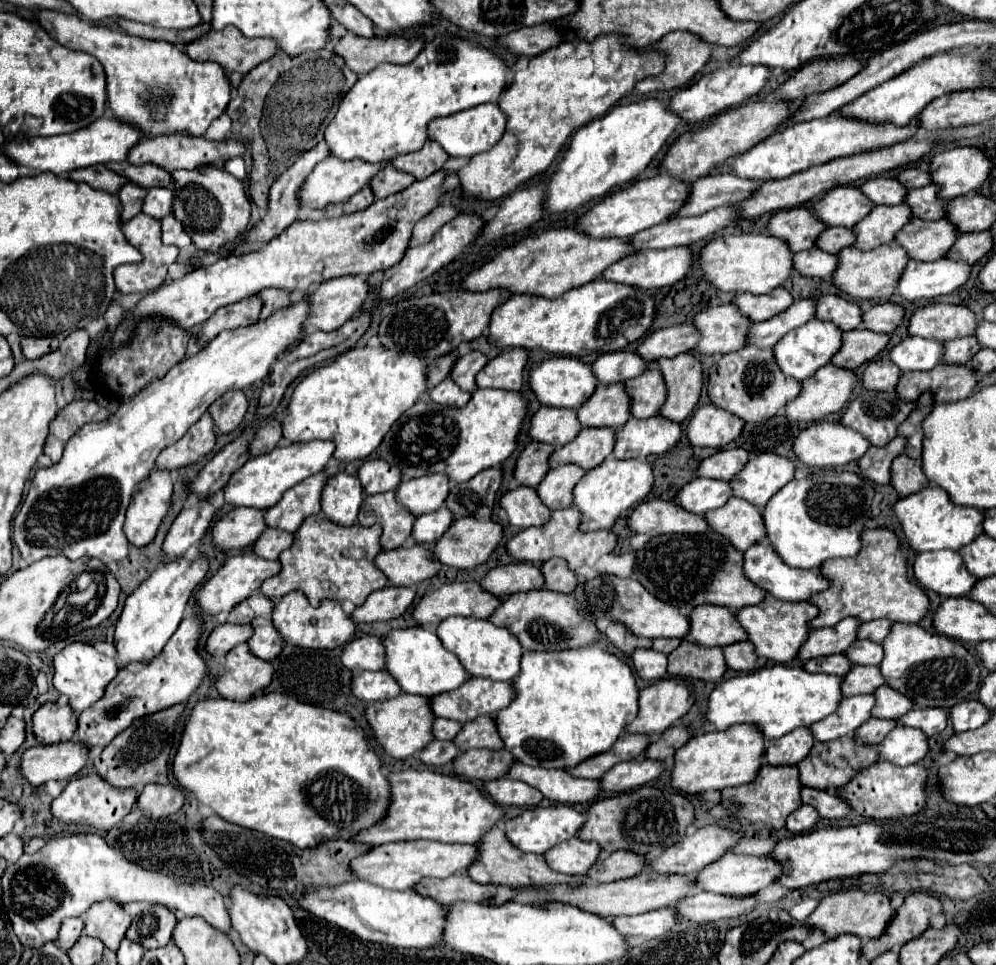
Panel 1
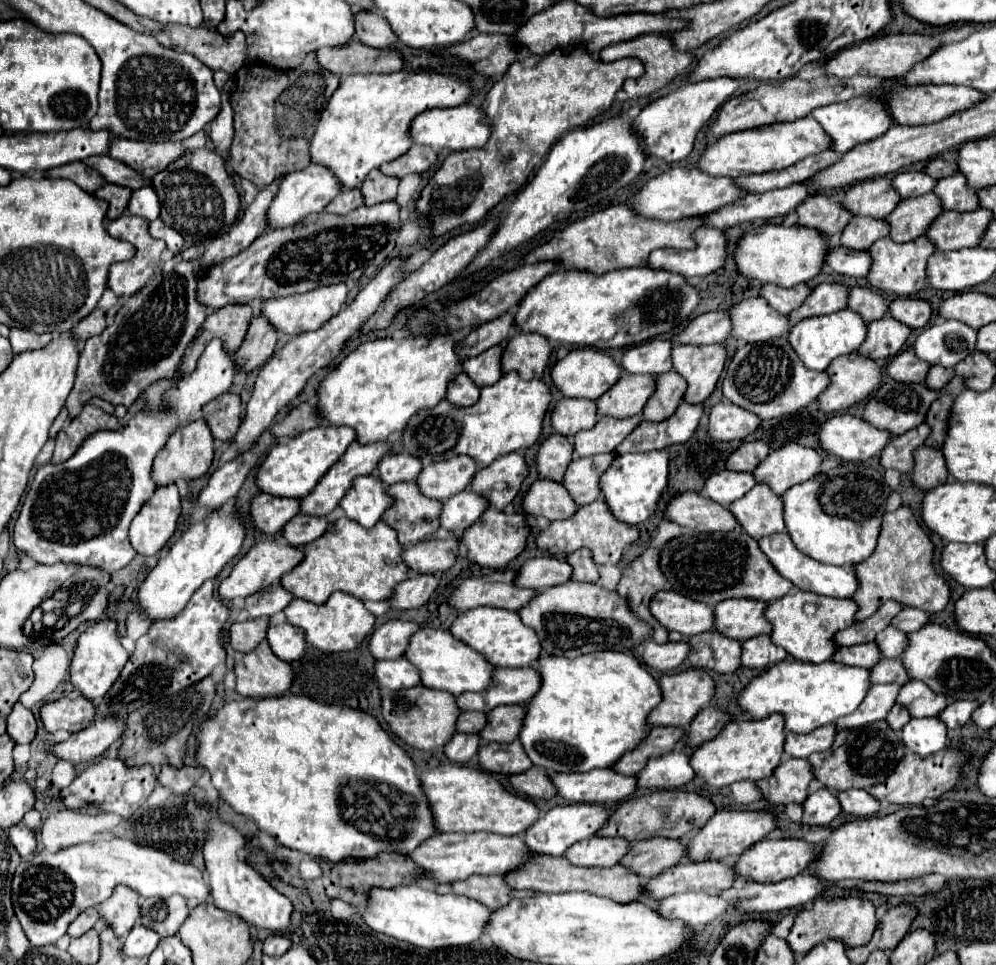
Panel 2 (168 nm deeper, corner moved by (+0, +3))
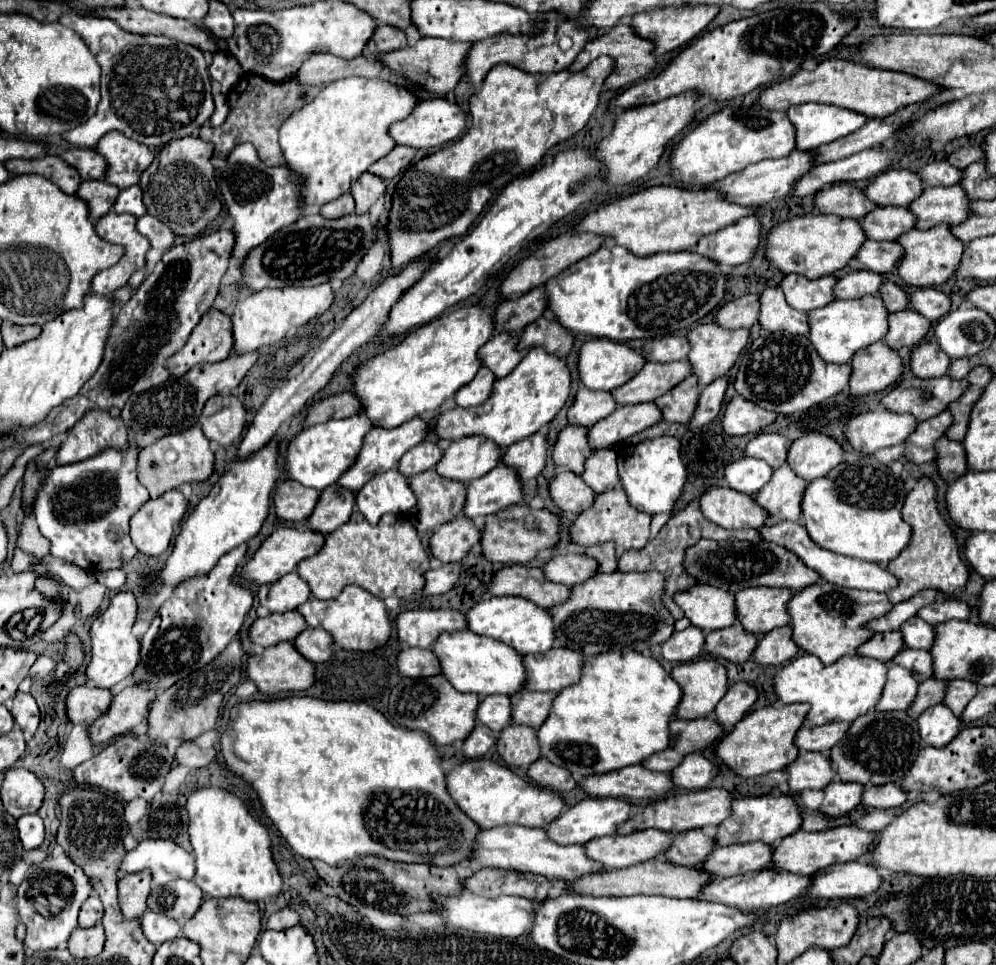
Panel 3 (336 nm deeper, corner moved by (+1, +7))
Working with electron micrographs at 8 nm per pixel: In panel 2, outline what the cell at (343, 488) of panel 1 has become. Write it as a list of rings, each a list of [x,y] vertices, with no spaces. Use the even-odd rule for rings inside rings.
[[[360,476],[340,502],[340,508],[348,518],[356,520],[364,528],[372,528],[392,506],[392,496],[386,492],[384,482],[378,476]]]

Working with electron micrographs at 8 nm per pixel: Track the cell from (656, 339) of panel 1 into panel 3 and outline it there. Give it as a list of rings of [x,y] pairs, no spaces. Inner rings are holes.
[[[757,294],[731,300],[717,310],[713,322],[723,330],[751,328],[757,322],[757,300],[759,300]]]

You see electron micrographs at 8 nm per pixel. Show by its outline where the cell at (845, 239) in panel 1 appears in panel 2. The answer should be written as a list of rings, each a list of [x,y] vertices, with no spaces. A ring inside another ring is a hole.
[[[854,216],[852,222],[844,228],[840,244],[848,248],[868,250],[870,244],[874,244],[880,238],[886,238],[888,234],[890,234],[890,224],[886,220],[870,216]]]

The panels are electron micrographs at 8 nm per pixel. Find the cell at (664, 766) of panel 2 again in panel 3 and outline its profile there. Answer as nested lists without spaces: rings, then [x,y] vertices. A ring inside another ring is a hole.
[[[693,752],[685,756],[683,762],[669,772],[669,778],[673,786],[679,790],[701,790],[709,784],[713,770],[715,770],[713,762]]]

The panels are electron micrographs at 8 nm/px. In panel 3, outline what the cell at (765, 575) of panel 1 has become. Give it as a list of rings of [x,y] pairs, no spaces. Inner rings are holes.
[[[785,522],[785,524],[775,524],[775,526],[761,526],[759,528],[761,538],[767,542],[775,542],[783,548],[787,548],[789,552],[793,552],[807,568],[815,570],[825,582],[833,584],[833,586],[841,586],[841,588],[857,588],[857,590],[877,590],[877,592],[885,592],[893,586],[897,586],[897,580],[893,576],[889,576],[889,572],[885,572],[883,566],[873,564],[873,562],[865,562],[865,560],[853,560],[853,558],[845,558],[845,556],[837,556],[835,552],[829,552],[825,548],[817,548],[817,544],[813,544],[809,540],[809,534],[805,532],[805,528],[799,522]]]

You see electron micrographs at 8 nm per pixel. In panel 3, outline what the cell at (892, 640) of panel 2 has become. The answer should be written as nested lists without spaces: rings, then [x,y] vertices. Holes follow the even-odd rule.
[[[909,618],[899,628],[903,636],[905,648],[917,648],[917,650],[929,650],[933,644],[933,626],[925,624],[919,618]]]

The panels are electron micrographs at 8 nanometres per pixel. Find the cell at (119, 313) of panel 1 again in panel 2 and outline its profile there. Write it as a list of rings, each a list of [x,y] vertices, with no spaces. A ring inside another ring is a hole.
[[[276,178],[270,186],[258,192],[256,200],[244,210],[244,214],[230,226],[226,234],[206,240],[202,244],[190,246],[188,250],[166,260],[154,272],[152,280],[146,282],[142,290],[138,290],[134,296],[130,296],[124,302],[114,322],[106,326],[102,334],[86,340],[82,356],[80,356],[78,378],[76,378],[74,390],[70,392],[66,400],[68,420],[72,420],[72,416],[78,416],[78,412],[90,398],[98,396],[110,402],[112,406],[118,406],[118,404],[132,406],[134,400],[152,382],[160,378],[176,376],[176,366],[180,364],[186,346],[194,340],[198,328],[208,316],[208,308],[200,304],[196,298],[200,274],[206,268],[212,268],[220,264],[222,260],[228,260],[236,256],[238,252],[246,250],[260,234],[264,234],[266,210],[278,190],[278,184],[276,184],[278,180],[280,178]]]

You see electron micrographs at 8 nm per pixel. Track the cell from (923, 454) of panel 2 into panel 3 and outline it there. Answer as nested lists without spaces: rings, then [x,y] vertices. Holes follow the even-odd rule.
[[[939,438],[935,442],[935,452],[937,452],[935,466],[937,466],[939,476],[945,482],[953,482],[953,480],[957,480],[959,476],[963,476],[967,472],[967,468],[965,468],[965,450],[963,450],[961,442]]]

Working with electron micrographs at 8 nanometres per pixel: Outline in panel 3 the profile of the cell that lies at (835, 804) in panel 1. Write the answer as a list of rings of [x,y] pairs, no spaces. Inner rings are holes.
[[[885,784],[885,786],[877,786],[871,788],[867,786],[861,794],[861,804],[863,806],[871,806],[871,808],[897,808],[907,800],[907,794],[901,792],[899,786],[895,784]]]

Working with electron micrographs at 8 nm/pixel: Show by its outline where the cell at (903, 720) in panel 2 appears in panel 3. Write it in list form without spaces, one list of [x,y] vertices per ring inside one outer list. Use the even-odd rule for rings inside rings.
[[[933,678],[921,682],[921,684],[919,684],[919,690],[917,690],[917,696],[915,696],[913,704],[909,706],[907,714],[913,716],[913,718],[917,718],[925,708],[935,706],[937,702],[941,702],[945,684],[947,684],[947,682],[943,682],[943,680],[933,680]]]

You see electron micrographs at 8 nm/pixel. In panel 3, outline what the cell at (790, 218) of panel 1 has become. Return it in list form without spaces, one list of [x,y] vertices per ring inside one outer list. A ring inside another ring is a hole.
[[[835,184],[819,190],[813,204],[821,214],[835,214],[853,220],[861,220],[867,212],[875,208],[875,204],[867,200],[859,188],[849,184]]]

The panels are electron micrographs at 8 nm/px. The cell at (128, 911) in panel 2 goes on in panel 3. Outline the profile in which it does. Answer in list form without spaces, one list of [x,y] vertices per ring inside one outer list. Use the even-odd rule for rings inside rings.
[[[149,872],[125,874],[119,878],[119,906],[127,920],[141,918],[145,912],[145,900],[151,892]]]

